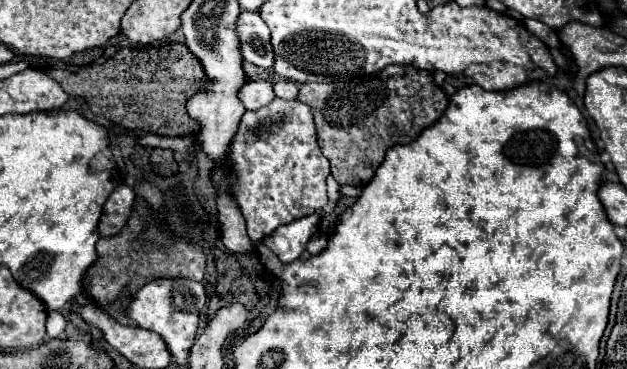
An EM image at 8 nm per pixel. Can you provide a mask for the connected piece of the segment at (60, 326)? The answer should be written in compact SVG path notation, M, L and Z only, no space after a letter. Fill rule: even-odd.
M50 312L48 314L48 322L46 322L46 330L50 338L58 338L66 328L66 320L60 312Z

